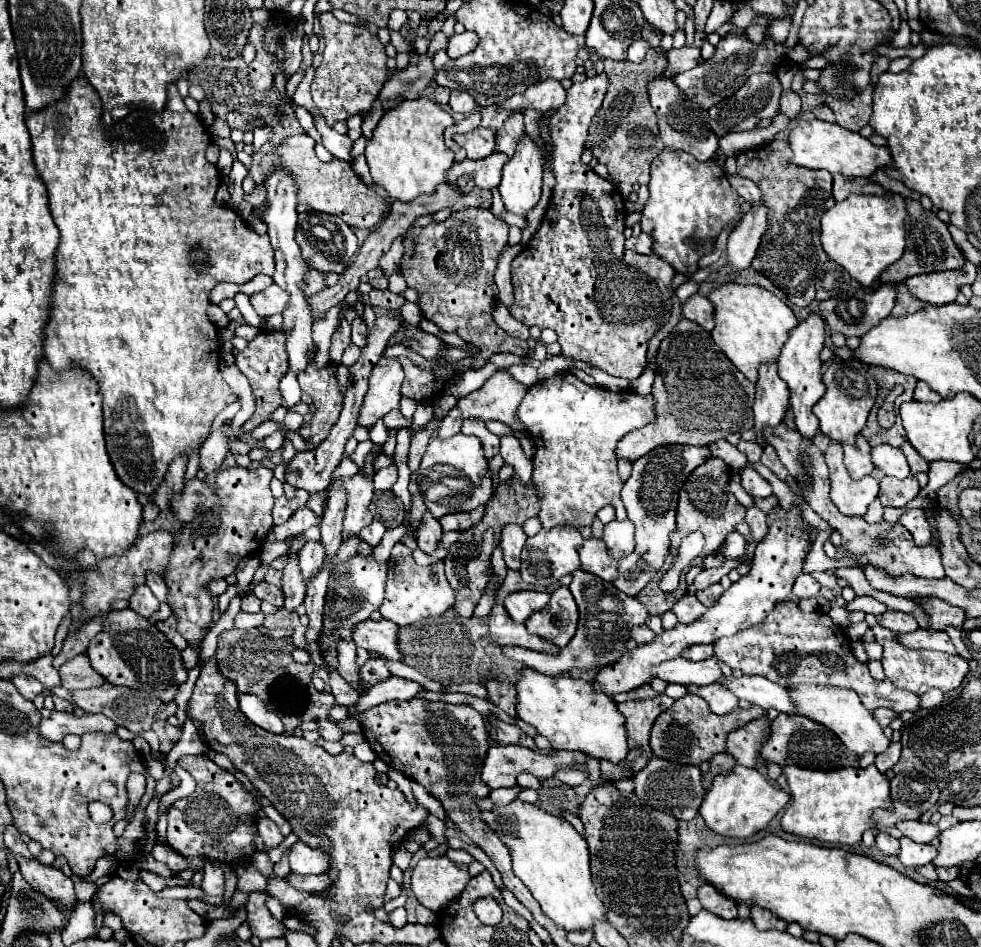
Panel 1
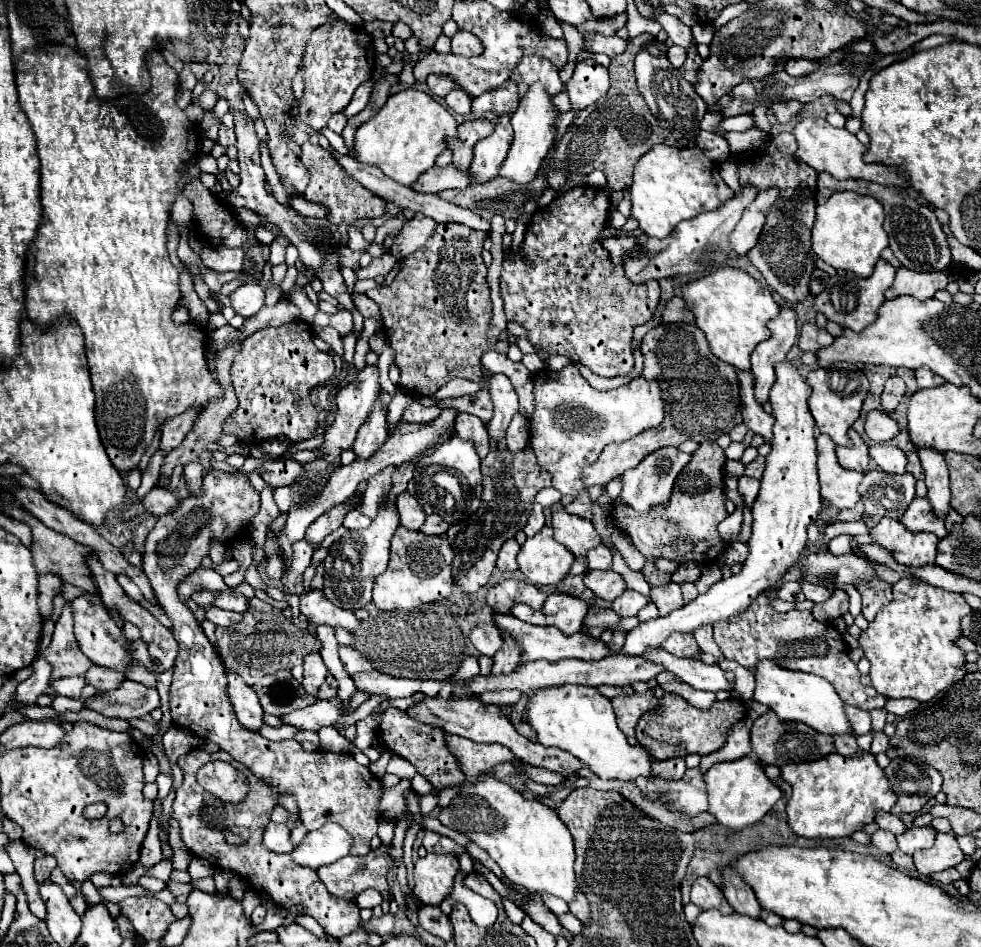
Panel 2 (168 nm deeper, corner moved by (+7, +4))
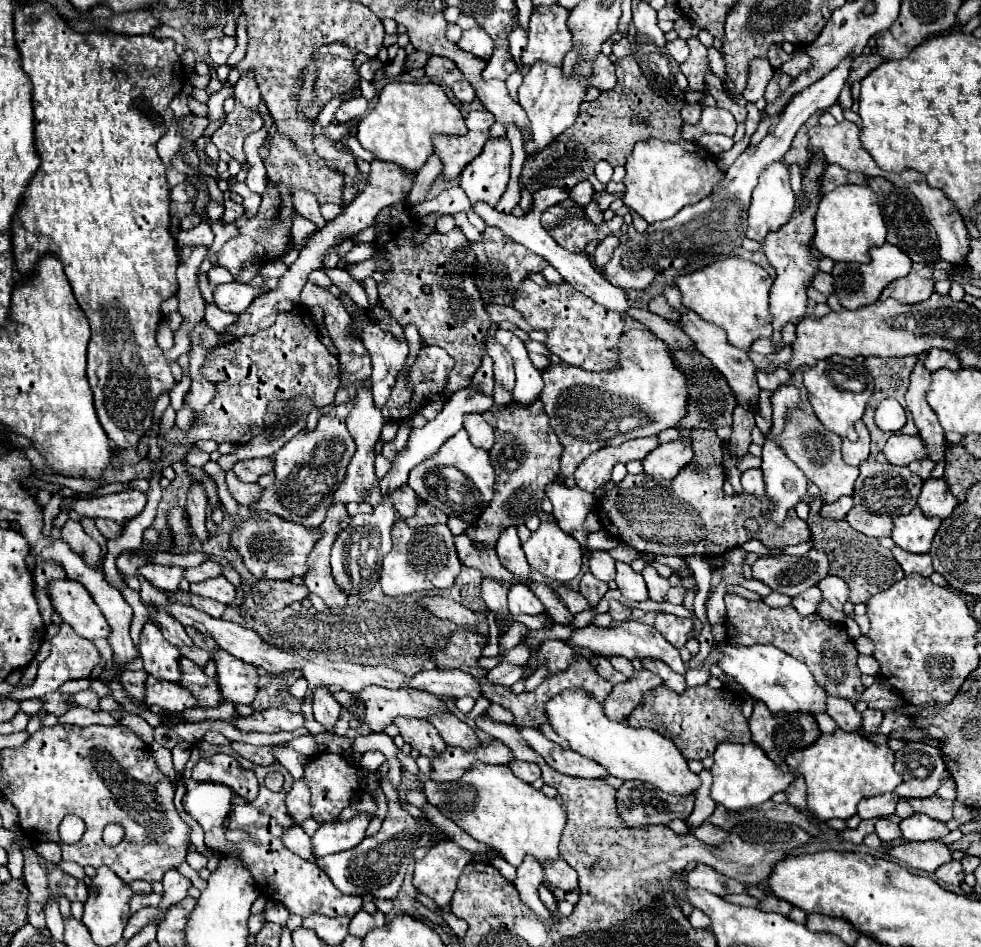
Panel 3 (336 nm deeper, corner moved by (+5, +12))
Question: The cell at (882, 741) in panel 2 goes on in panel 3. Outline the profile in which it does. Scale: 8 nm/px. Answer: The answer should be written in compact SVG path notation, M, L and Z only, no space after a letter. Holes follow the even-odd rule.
M868 708L862 712L862 726L868 730L868 732L874 732L882 722L882 712L880 710L874 710Z

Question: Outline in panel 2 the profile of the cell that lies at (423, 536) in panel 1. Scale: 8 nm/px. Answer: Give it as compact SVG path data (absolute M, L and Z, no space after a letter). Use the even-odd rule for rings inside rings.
M408 492L398 494L396 498L396 508L400 512L400 524L412 532L418 532L422 528L422 524L426 522L426 514L420 508L418 500L414 496L410 496Z

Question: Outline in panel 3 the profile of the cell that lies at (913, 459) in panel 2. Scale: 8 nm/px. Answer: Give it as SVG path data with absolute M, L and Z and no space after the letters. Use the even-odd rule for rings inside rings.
M920 460L920 462L912 462L908 464L908 468L918 474L922 480L928 480L930 478L930 472L934 470L934 462L932 460Z

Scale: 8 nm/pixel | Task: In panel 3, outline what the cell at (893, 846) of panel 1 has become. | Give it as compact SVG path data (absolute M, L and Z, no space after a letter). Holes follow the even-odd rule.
M880 818L880 820L876 822L876 834L878 834L878 838L880 838L882 842L890 842L890 840L896 840L896 838L902 836L898 824L892 822L892 820L888 820L888 818Z

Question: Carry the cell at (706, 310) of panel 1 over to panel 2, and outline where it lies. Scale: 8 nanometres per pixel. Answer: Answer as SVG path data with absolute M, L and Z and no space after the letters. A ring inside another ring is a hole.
M674 296L672 300L666 302L666 308L662 310L662 320L666 324L674 324L674 322L694 322L694 314L686 306L684 298Z

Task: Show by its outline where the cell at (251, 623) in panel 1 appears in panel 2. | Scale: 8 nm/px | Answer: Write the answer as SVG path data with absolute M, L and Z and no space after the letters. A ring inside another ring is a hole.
M208 606L206 608L206 618L212 620L216 626L234 626L242 620L242 614L228 612L228 610L222 610L222 608L216 608L216 606Z

